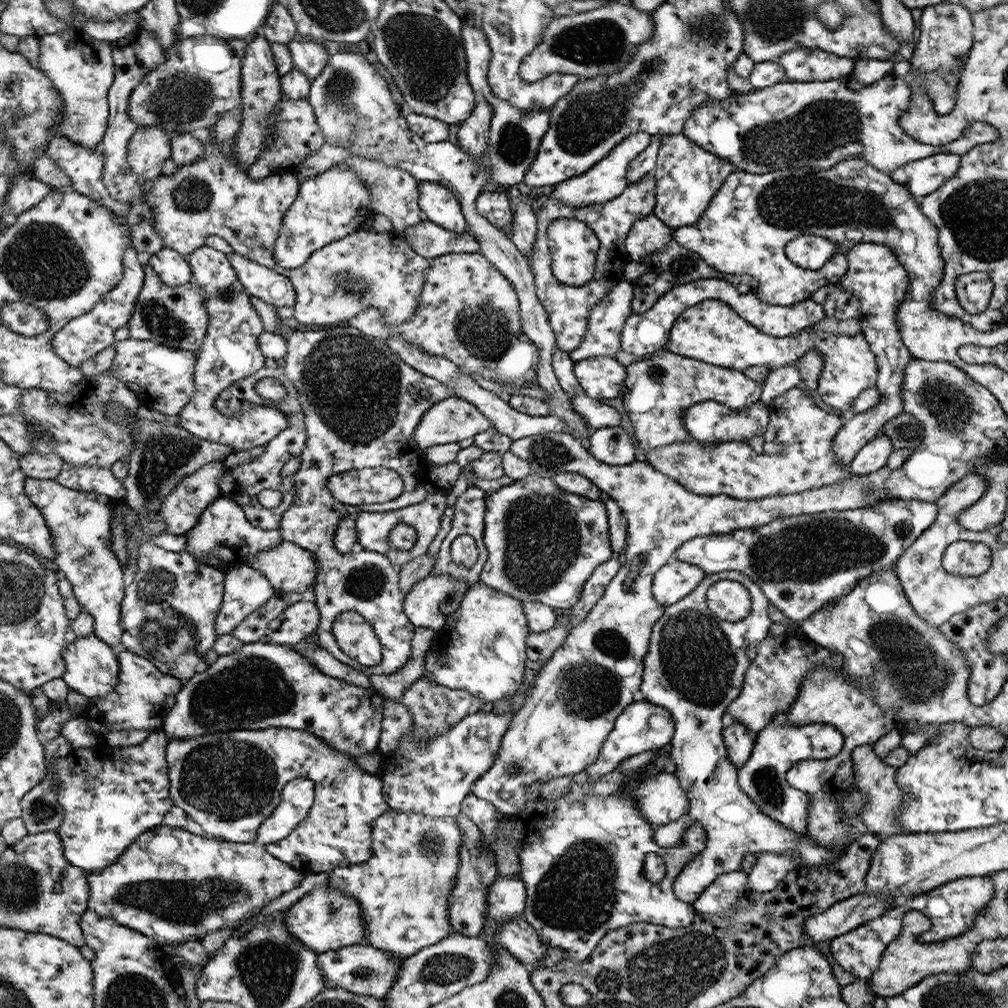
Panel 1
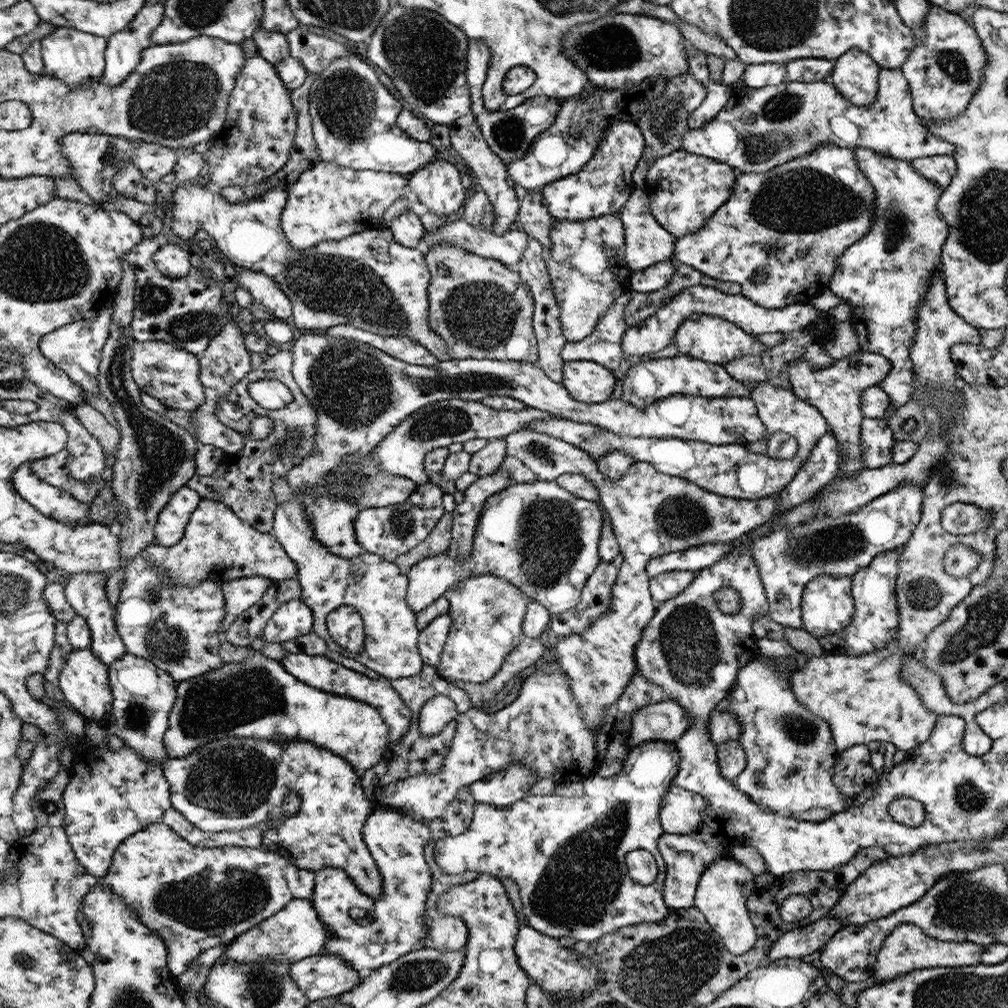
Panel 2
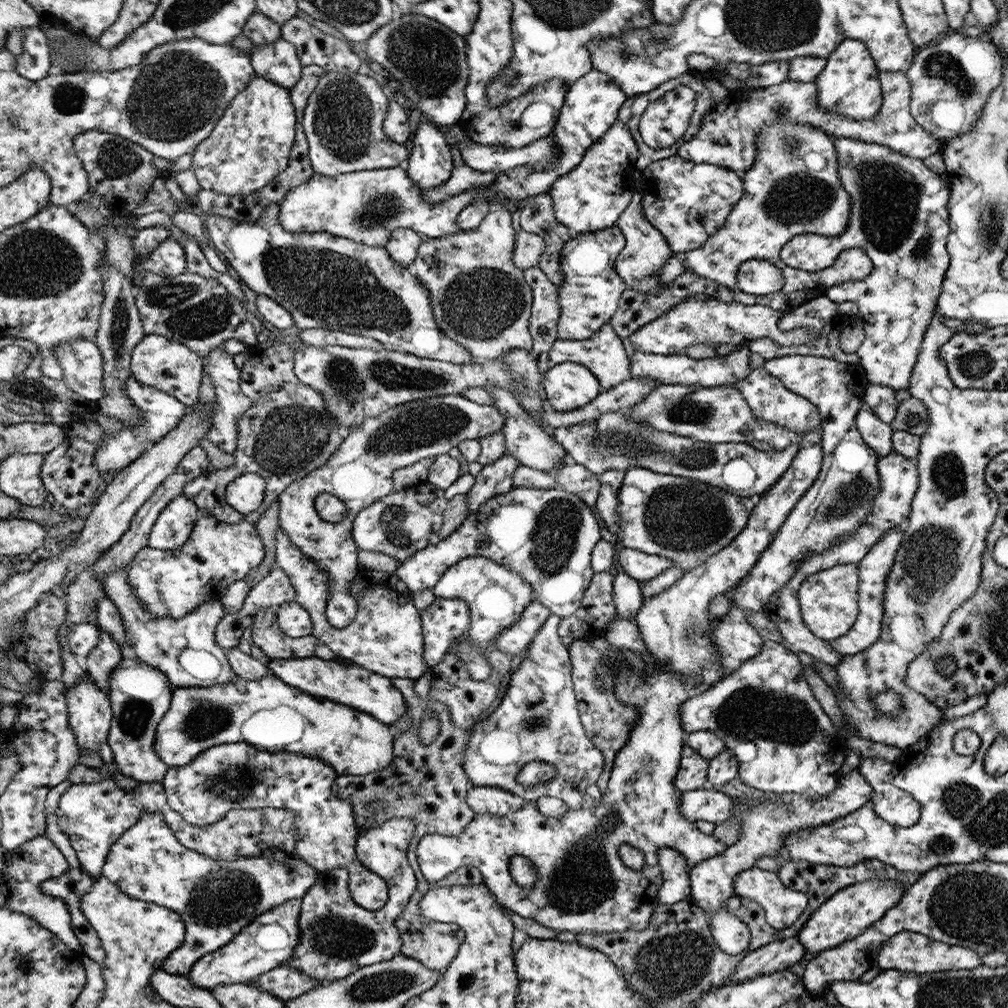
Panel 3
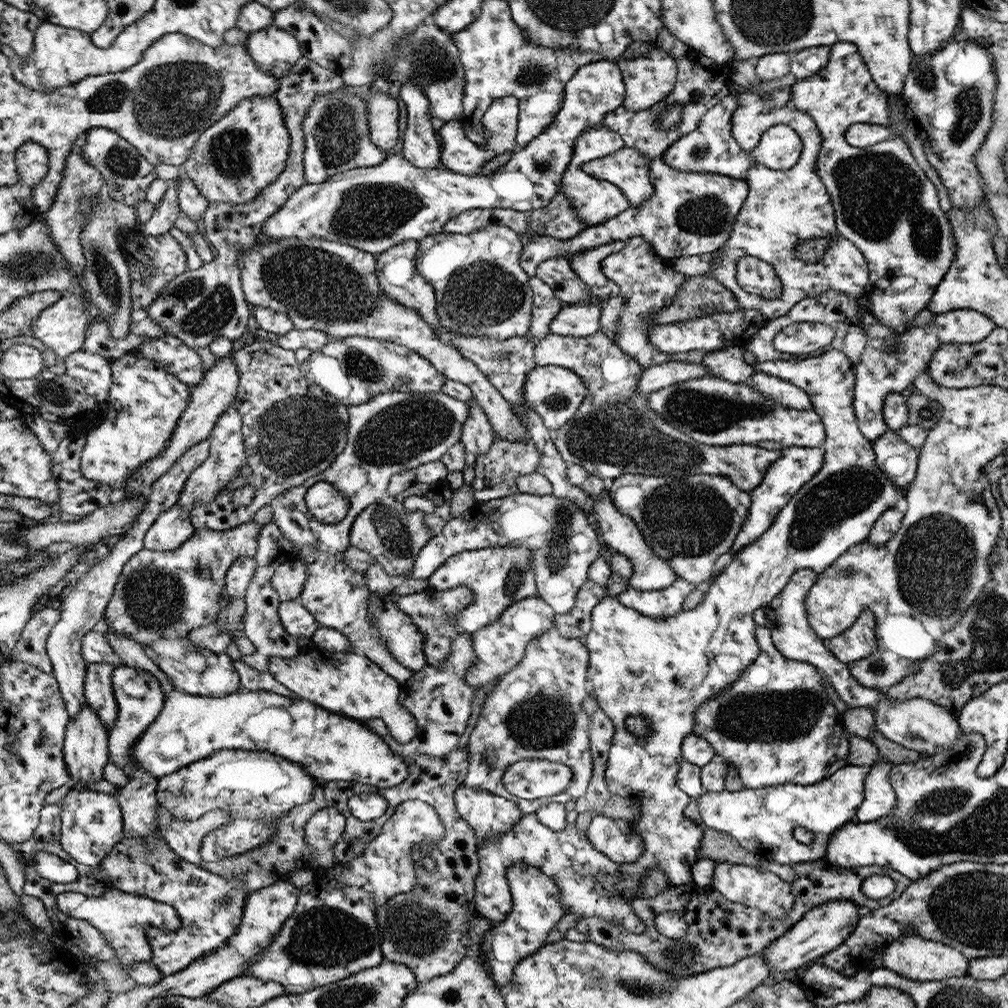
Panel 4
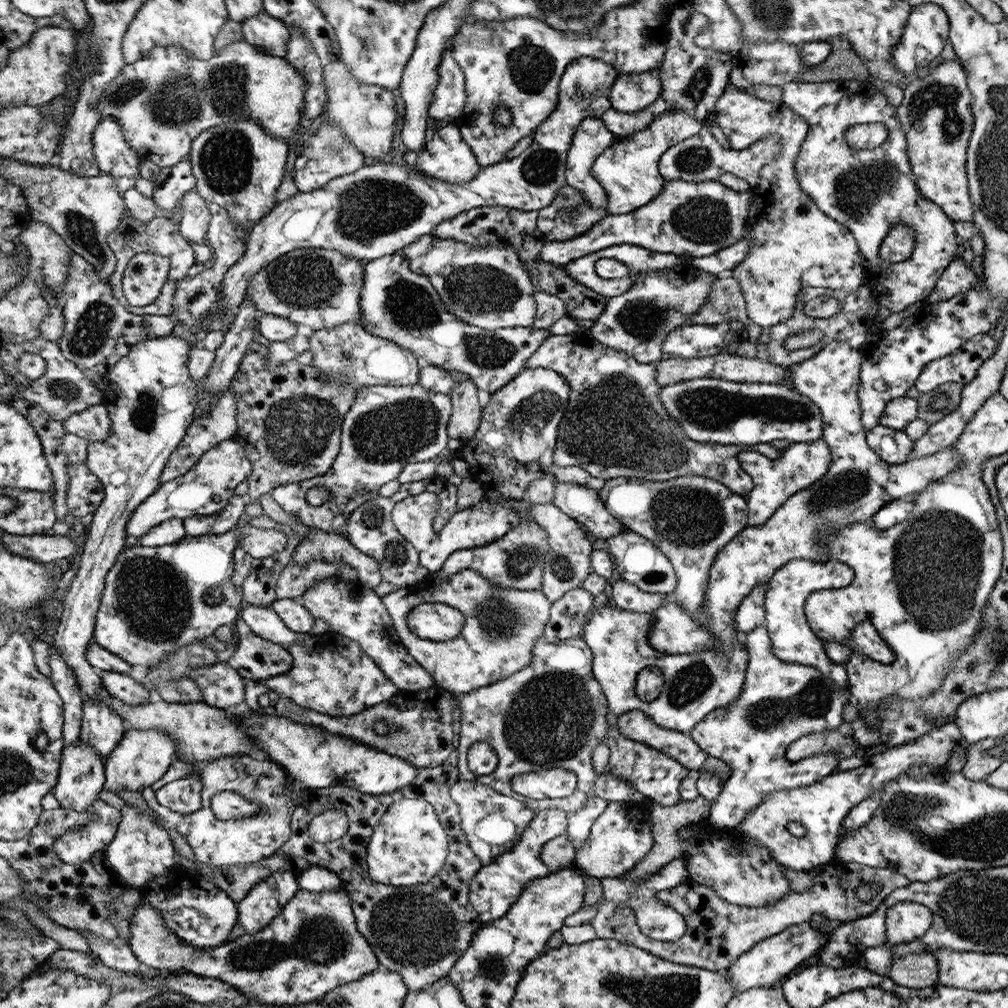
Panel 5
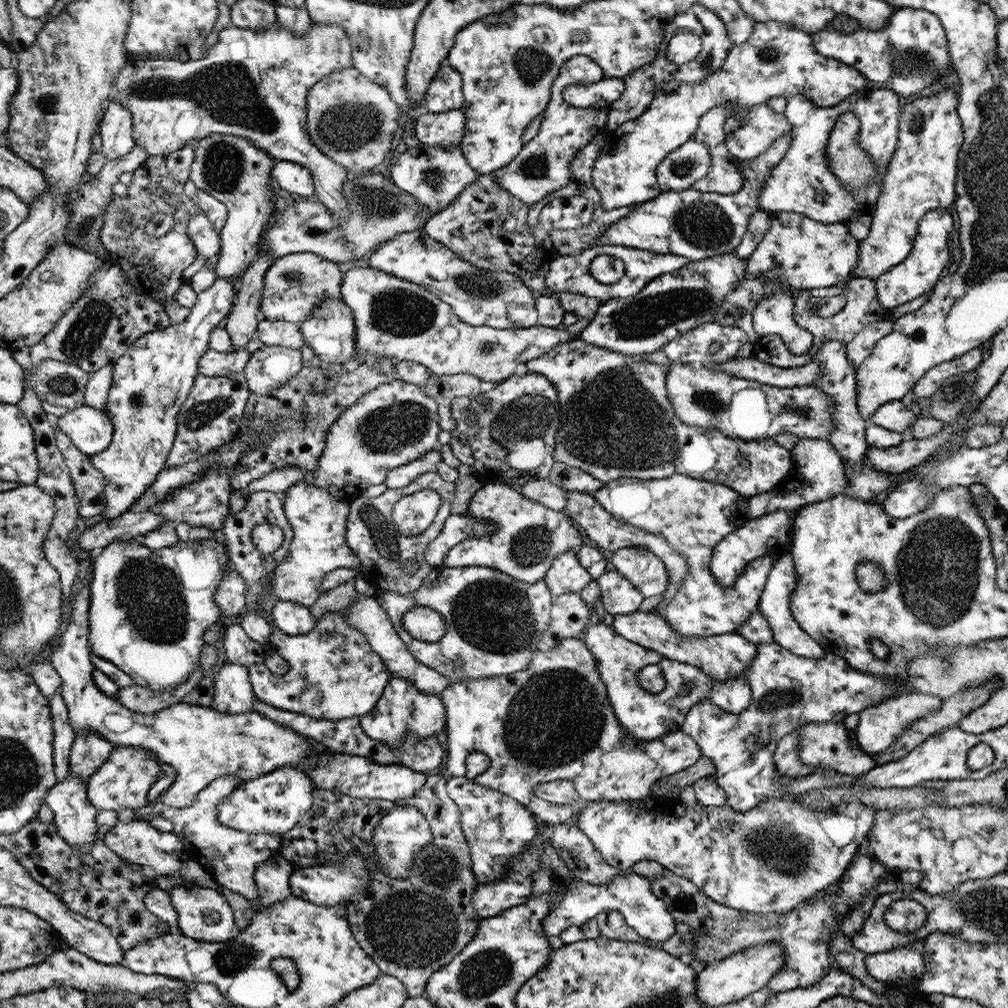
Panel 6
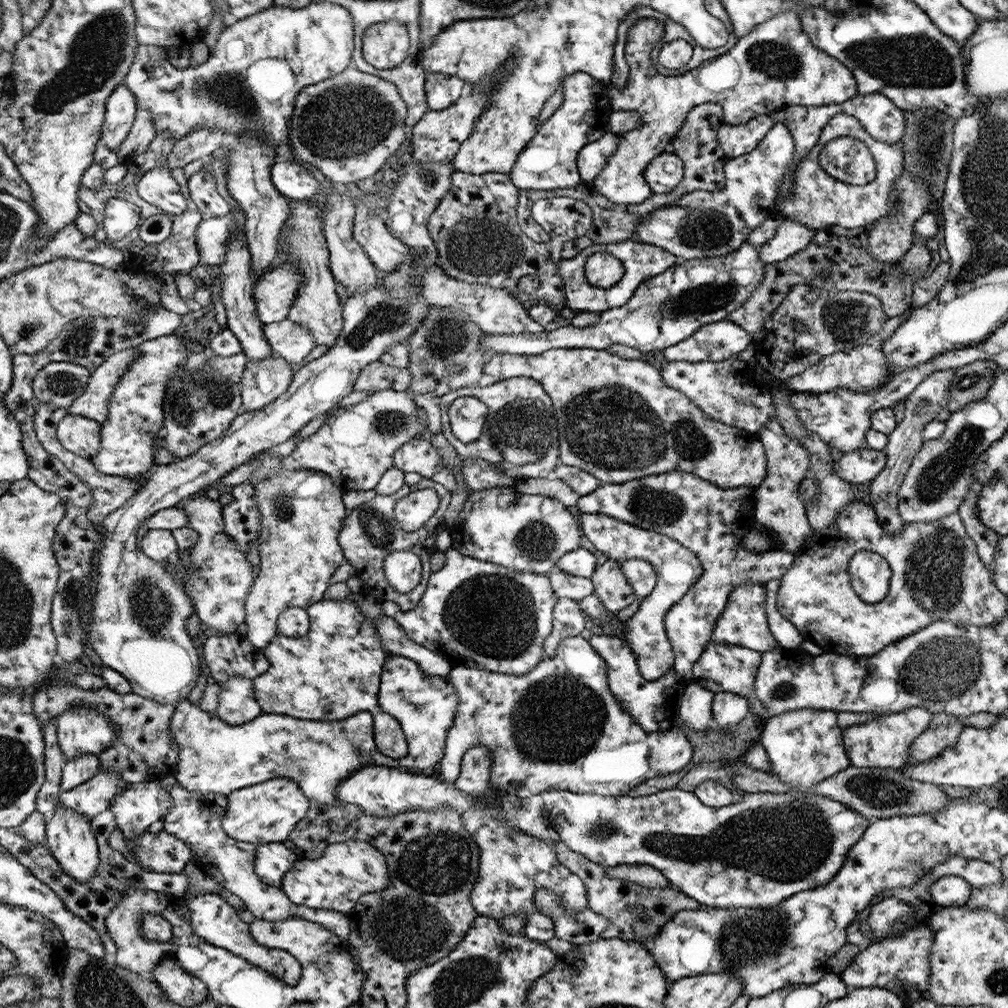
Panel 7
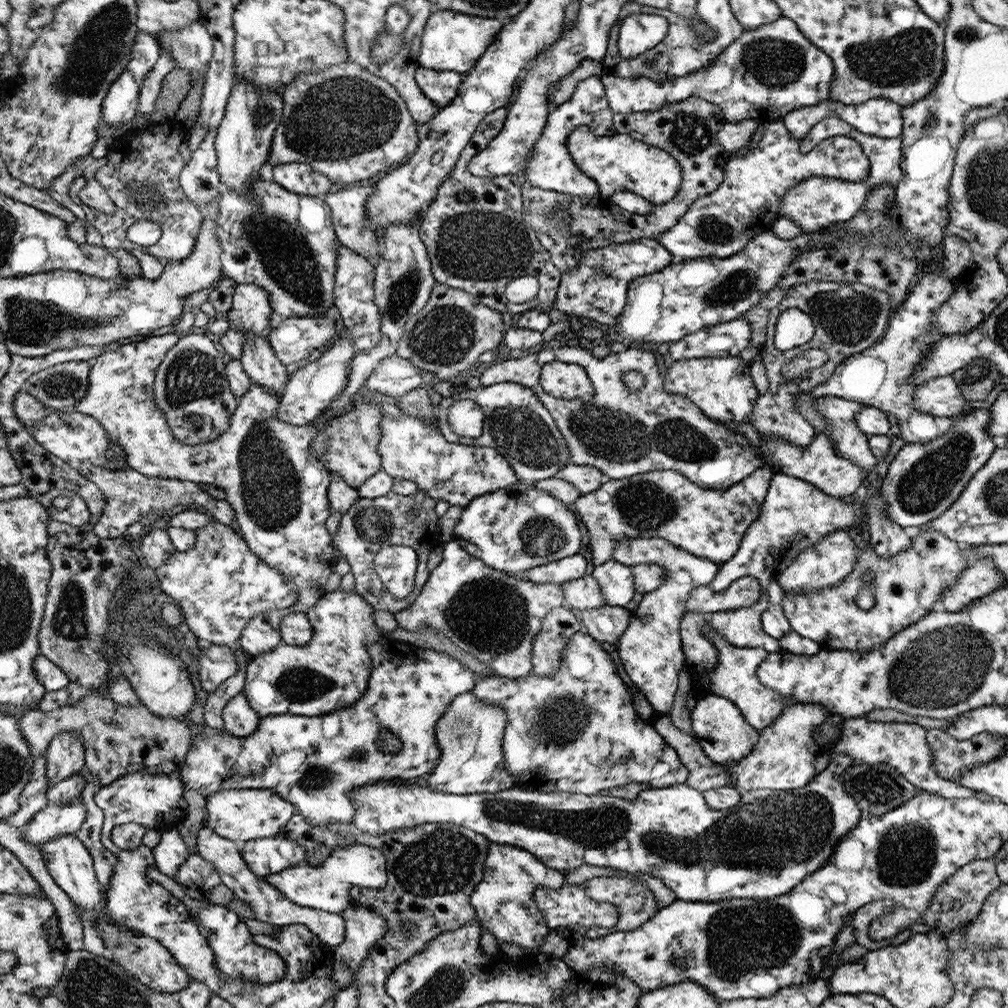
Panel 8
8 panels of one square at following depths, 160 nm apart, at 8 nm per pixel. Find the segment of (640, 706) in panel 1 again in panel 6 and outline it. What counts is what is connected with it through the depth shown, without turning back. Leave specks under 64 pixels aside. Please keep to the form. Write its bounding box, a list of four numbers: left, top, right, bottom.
[681,642,897,812]

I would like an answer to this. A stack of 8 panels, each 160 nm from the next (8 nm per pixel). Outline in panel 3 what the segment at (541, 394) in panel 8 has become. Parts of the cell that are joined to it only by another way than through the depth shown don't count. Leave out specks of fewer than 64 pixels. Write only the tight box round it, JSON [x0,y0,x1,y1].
[548,324,800,499]

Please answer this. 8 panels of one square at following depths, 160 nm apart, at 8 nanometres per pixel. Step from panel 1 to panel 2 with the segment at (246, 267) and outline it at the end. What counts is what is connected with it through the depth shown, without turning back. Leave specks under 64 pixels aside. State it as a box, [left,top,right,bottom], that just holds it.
[232,269,293,321]

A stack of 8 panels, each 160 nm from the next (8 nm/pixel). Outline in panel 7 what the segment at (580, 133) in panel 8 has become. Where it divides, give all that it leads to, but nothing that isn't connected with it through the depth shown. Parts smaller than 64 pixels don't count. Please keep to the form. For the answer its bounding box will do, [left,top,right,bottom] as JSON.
[577,133,685,194]

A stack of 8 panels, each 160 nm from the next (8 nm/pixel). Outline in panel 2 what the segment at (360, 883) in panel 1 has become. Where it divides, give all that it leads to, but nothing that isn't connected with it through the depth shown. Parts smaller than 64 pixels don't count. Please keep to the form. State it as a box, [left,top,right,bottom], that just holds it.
[312,808,432,973]

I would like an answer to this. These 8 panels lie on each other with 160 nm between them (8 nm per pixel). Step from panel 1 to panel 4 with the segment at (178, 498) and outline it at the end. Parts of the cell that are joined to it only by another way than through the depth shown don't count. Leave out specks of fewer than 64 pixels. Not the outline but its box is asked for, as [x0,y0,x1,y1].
[145,507,196,552]

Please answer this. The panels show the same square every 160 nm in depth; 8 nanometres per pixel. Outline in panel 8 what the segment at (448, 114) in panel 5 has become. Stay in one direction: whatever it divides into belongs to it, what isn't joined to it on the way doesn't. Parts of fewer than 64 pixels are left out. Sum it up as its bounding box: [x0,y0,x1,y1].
[416,66,460,108]

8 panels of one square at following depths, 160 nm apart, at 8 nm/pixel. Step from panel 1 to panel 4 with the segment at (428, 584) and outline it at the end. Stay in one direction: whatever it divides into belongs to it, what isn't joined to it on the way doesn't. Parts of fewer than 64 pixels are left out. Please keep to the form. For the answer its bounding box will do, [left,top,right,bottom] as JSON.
[400,493,600,615]

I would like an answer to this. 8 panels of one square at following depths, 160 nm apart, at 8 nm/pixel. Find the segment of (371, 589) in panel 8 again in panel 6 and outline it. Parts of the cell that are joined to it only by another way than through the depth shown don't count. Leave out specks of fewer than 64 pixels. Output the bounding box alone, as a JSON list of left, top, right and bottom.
[346,472,455,596]

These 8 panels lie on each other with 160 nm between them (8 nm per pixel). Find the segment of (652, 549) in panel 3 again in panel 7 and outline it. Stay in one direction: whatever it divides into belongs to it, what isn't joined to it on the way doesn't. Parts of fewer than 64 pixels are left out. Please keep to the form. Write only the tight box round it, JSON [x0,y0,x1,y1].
[576,471,796,681]

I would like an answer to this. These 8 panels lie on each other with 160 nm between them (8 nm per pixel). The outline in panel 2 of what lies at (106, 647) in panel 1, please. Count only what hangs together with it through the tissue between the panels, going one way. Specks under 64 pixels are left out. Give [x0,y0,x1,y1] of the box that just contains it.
[59,649,114,725]

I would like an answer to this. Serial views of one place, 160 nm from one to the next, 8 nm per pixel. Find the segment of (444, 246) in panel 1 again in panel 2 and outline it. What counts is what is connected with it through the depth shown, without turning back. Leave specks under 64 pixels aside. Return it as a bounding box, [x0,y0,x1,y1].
[420,218,529,268]

